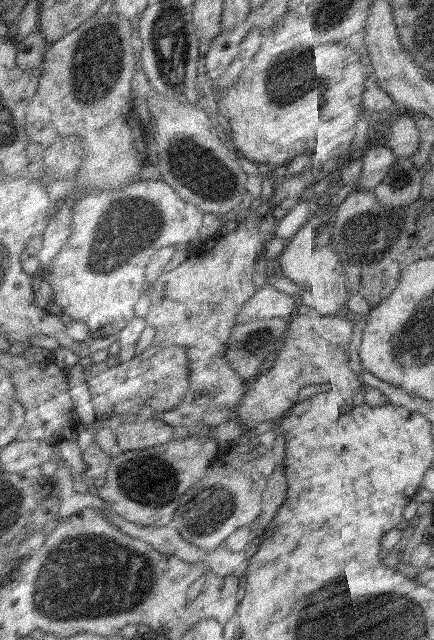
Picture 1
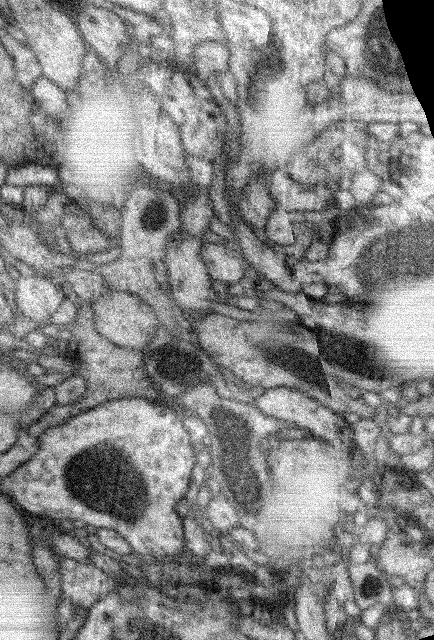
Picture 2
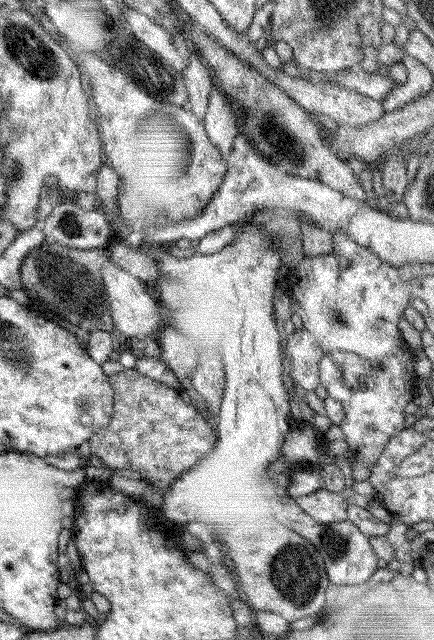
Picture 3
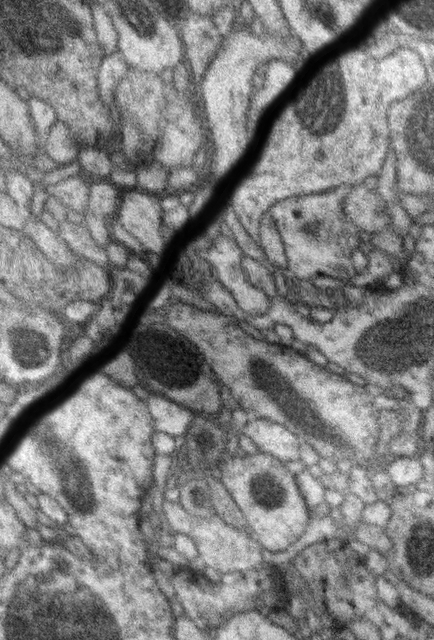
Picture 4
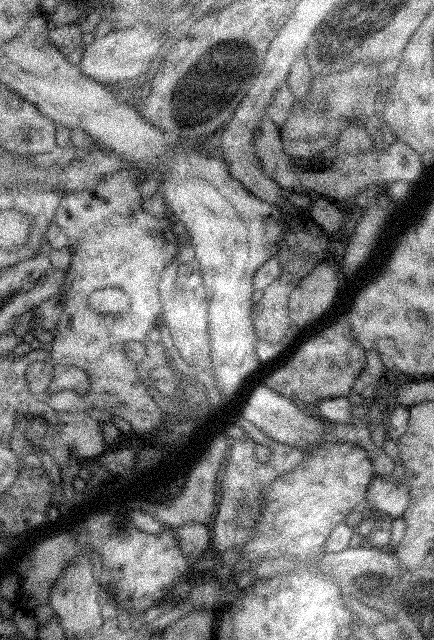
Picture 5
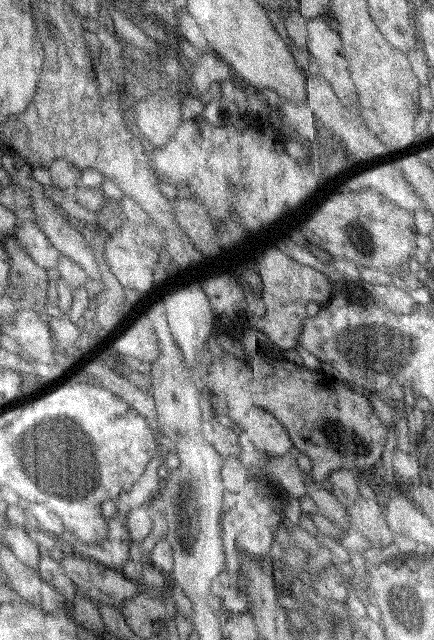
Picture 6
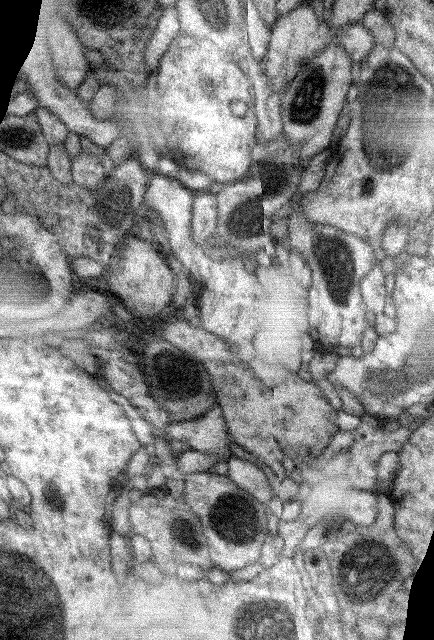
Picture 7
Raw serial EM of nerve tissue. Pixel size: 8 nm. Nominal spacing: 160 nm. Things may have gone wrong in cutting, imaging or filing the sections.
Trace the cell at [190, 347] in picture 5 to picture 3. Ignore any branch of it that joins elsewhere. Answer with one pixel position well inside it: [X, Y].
[303, 356]

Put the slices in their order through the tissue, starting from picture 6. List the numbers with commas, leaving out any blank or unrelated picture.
6, 2, 4, 7, 1, 3, 5

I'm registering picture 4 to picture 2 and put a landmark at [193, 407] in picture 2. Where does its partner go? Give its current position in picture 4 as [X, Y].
[173, 405]

